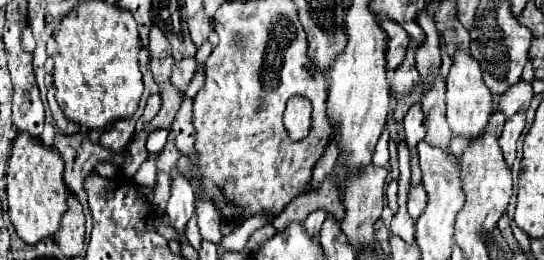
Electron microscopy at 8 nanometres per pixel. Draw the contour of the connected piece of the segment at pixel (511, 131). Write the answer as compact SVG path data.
M517 113L517 117L509 117L509 119L507 119L505 129L503 129L503 133L501 133L499 145L501 145L501 149L503 149L503 155L505 155L505 161L507 161L509 167L511 167L513 161L515 161L515 143L517 143L517 139L519 139L523 127L525 127L525 115Z

